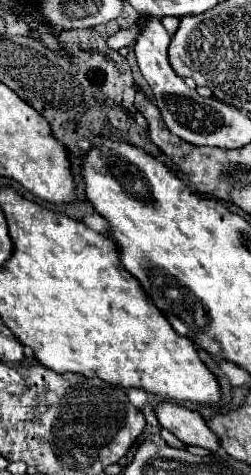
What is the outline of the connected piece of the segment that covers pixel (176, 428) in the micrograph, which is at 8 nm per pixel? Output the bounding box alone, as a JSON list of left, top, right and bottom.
[156,401,220,453]

